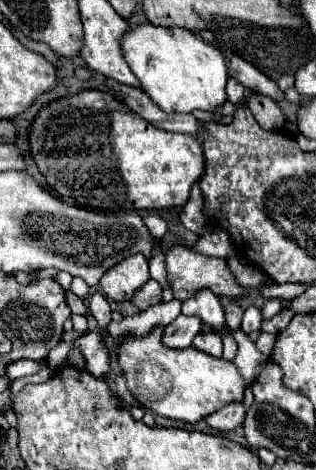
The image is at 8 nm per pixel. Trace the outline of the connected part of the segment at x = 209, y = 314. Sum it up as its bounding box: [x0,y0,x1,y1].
[182,289,226,335]

